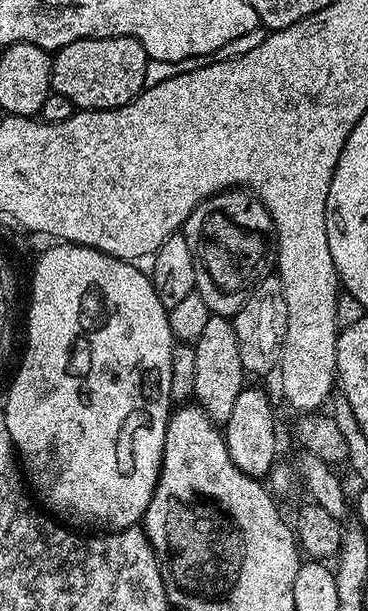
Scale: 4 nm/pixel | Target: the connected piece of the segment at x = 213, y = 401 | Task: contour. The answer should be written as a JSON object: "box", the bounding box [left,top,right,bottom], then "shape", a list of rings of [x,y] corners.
{"box":[193,314,244,422],"shape":[[[211,314],[208,326],[204,326],[204,334],[200,334],[193,350],[196,354],[194,396],[215,422],[225,422],[232,414],[232,406],[236,406],[236,398],[244,387],[244,369],[233,319]]]}

